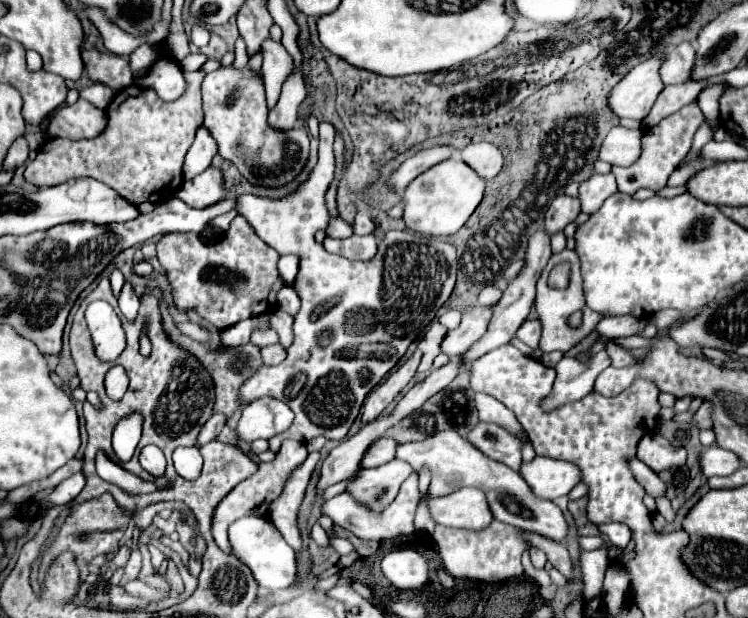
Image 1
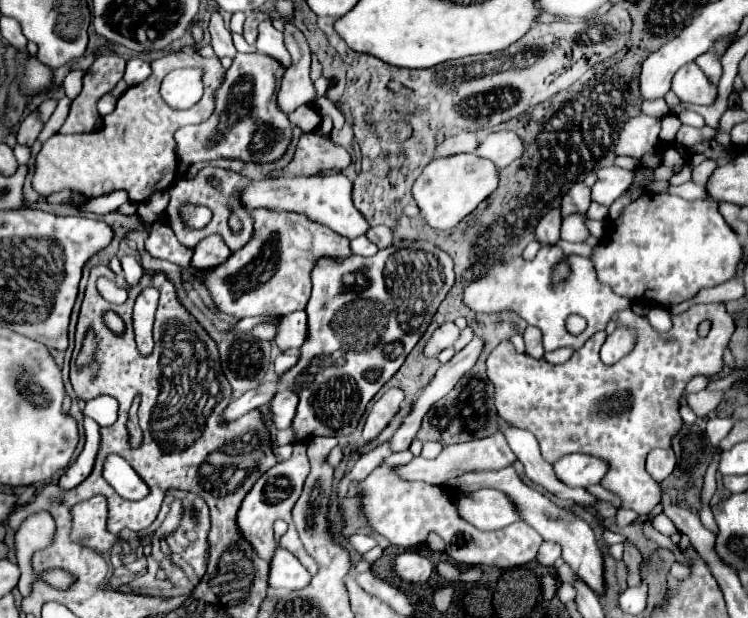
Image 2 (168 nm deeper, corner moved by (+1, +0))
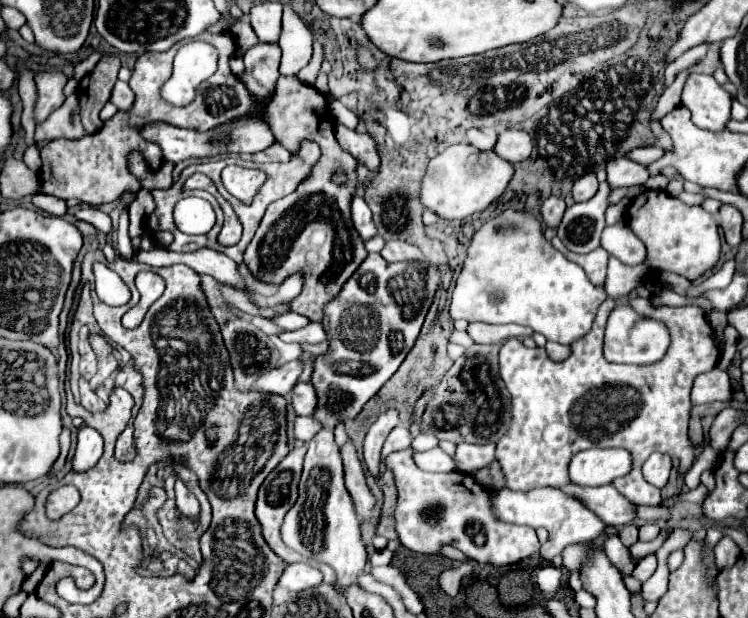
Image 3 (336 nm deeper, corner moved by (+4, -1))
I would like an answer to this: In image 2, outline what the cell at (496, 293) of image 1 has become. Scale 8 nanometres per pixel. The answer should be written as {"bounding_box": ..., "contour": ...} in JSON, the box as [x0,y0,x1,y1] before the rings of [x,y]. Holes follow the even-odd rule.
{"bounding_box":[461,245,631,351],"contour":[[[543,245],[535,255],[535,259],[531,261],[511,259],[507,263],[495,263],[491,265],[491,269],[487,269],[489,271],[487,275],[477,277],[465,287],[461,301],[475,313],[501,313],[501,311],[517,313],[529,325],[541,329],[545,351],[555,351],[559,347],[579,349],[593,333],[603,331],[607,321],[615,313],[630,308],[631,301],[615,295],[609,285],[603,285],[597,279],[593,263],[585,257],[581,257],[581,261],[575,259],[567,279],[561,281],[559,285],[553,285],[553,267],[561,259],[563,251],[557,245]],[[569,315],[579,315],[587,321],[587,329],[581,335],[571,335],[565,329],[565,321]]]}

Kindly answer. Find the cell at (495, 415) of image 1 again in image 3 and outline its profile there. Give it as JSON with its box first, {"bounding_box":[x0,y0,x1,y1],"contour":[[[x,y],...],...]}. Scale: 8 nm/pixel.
{"bounding_box":[558,484,636,526],"contour":[[[566,484],[558,490],[568,494],[570,498],[580,500],[588,510],[592,510],[608,526],[624,526],[636,518],[634,516],[636,506],[626,502],[624,496],[620,496],[614,486],[582,488],[576,484]]]}

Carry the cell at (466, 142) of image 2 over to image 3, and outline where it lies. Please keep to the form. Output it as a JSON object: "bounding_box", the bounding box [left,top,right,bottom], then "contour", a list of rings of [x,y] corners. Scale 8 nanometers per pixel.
{"bounding_box":[468,128,496,150],"contour":[[[472,128],[468,130],[468,144],[480,148],[480,150],[492,150],[492,146],[496,144],[496,132],[494,128]]]}

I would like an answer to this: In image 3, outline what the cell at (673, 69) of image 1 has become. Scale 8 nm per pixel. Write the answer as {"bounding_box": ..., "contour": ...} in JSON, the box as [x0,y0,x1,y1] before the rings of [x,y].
{"bounding_box":[682,74,732,132],"contour":[[[690,74],[682,90],[682,106],[692,112],[692,122],[700,128],[720,132],[730,120],[732,96],[706,74]]]}

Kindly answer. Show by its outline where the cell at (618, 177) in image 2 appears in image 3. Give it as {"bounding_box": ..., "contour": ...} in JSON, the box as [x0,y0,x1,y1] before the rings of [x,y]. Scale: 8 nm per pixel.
{"bounding_box":[606,158,648,188],"contour":[[[614,158],[606,166],[606,182],[614,188],[628,188],[628,186],[642,186],[648,180],[648,170],[642,164],[636,164],[628,158]]]}

